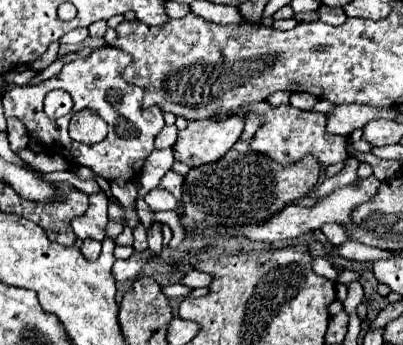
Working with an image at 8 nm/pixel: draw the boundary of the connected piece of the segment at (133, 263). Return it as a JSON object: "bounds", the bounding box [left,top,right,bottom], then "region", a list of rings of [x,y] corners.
{"bounds":[112,250,152,282],"region":[[[146,250],[146,252],[134,254],[134,256],[128,258],[128,260],[116,260],[116,262],[114,262],[114,270],[112,270],[114,278],[116,278],[118,282],[122,282],[122,280],[128,280],[128,278],[138,276],[138,272],[142,270],[142,266],[146,264],[146,260],[148,260],[150,256],[152,256],[150,250]]]}

